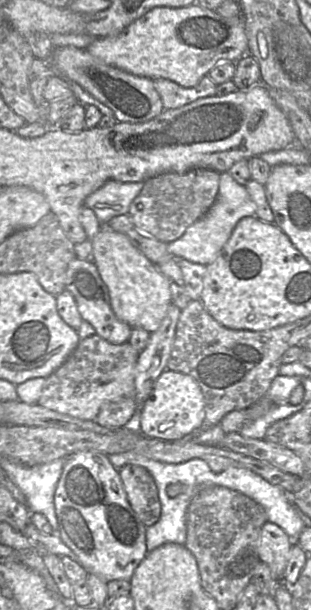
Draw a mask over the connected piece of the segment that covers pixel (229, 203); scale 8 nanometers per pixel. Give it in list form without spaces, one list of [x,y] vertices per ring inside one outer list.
[[[228,172],[221,173],[219,191],[213,206],[202,218],[189,226],[179,239],[168,243],[167,249],[176,259],[207,266],[215,260],[238,221],[255,214],[256,205],[246,187],[237,183]]]

